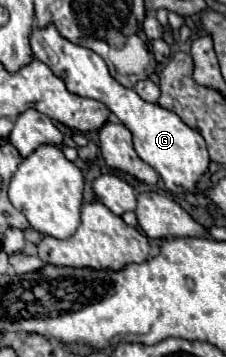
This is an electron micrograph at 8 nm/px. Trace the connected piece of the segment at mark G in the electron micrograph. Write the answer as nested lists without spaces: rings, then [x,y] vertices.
[[[48,25],[44,29],[34,29],[30,43],[32,43],[34,57],[46,63],[66,83],[68,91],[80,97],[102,101],[130,129],[138,157],[158,171],[168,191],[172,191],[174,195],[196,193],[198,181],[210,167],[206,141],[196,129],[182,123],[182,119],[176,113],[160,107],[158,103],[148,103],[140,99],[134,89],[122,87],[108,73],[108,67],[98,53],[92,53],[90,49],[64,41],[64,37],[60,37],[54,25]]]

